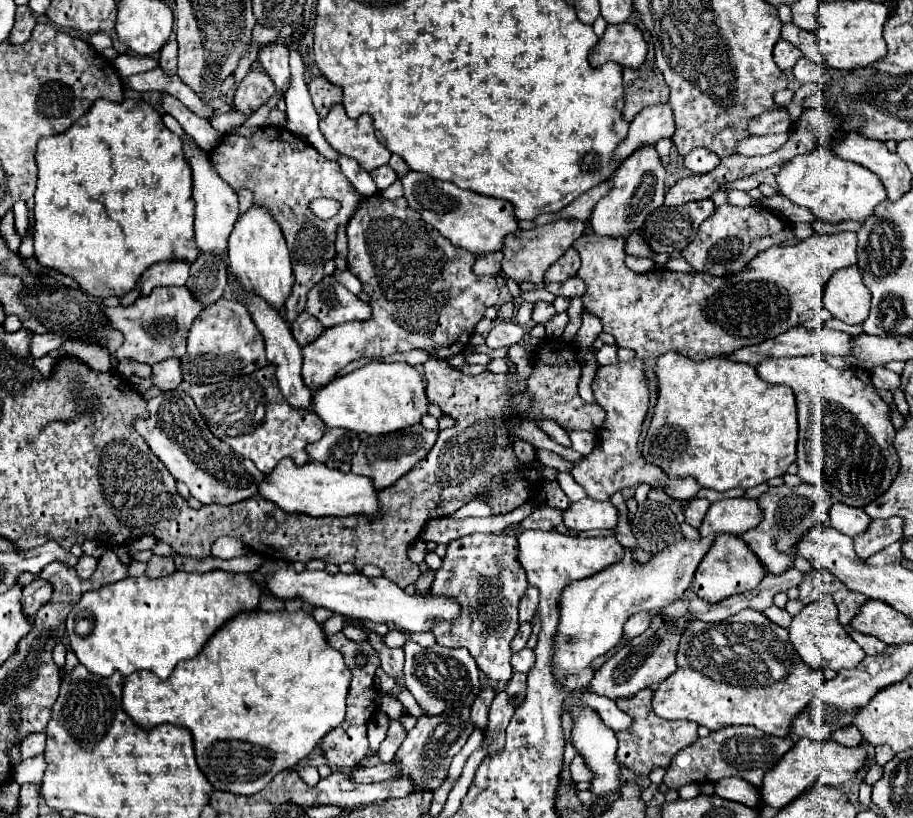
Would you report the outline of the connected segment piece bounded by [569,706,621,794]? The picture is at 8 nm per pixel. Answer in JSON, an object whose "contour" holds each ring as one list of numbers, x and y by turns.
{"contour":[[573,706,571,710,573,716,573,744,577,754,583,756,585,764,595,772,593,780,593,792,595,794,607,794,619,788,619,766,615,762,615,750,617,750,617,738,615,732,609,726,603,726,603,720,587,706]]}

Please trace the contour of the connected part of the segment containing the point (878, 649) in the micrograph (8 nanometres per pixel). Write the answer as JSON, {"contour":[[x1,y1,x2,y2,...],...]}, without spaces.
{"contour":[[845,626,845,630,847,630,847,634,865,650,865,654,869,654,869,656,875,656,875,654,881,654,885,648,887,648,887,644,885,642,881,642,881,640,875,640,873,636,867,636,867,634,861,634,861,632,857,632,857,630,853,630,851,626]]}

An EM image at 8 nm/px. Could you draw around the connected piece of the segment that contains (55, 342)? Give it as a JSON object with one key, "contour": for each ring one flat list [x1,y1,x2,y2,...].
{"contour":[[55,332,33,334,29,342,29,352,34,359,41,358,51,350,59,348,67,339,68,335,55,334]]}

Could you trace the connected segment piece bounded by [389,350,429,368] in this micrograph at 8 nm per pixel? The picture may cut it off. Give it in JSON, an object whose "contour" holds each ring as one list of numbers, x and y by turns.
{"contour":[[411,350,411,352,401,352,401,354,393,354,389,356,389,362,407,362,415,368,419,368,423,362,427,362,429,354,423,354,421,350]]}

